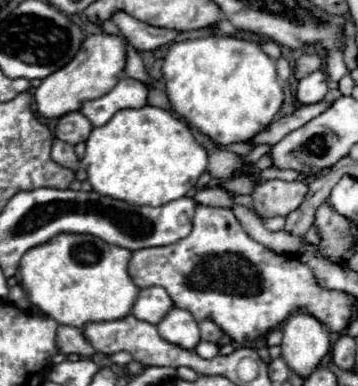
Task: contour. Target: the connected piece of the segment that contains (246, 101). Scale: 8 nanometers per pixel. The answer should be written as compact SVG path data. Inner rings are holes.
M214 35L172 43L164 57L162 73L172 109L218 145L252 139L252 135L258 135L272 123L284 103L276 61L258 43L238 37Z

